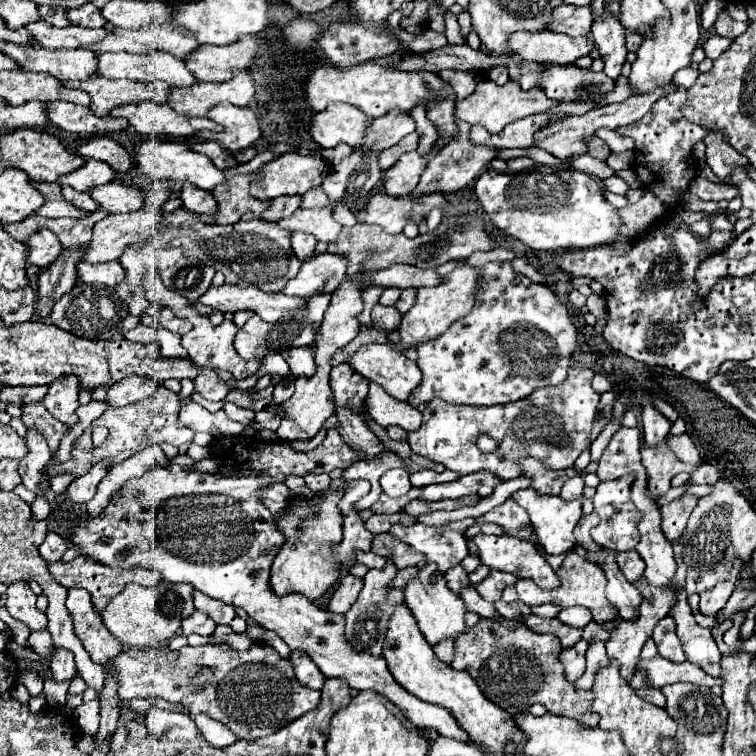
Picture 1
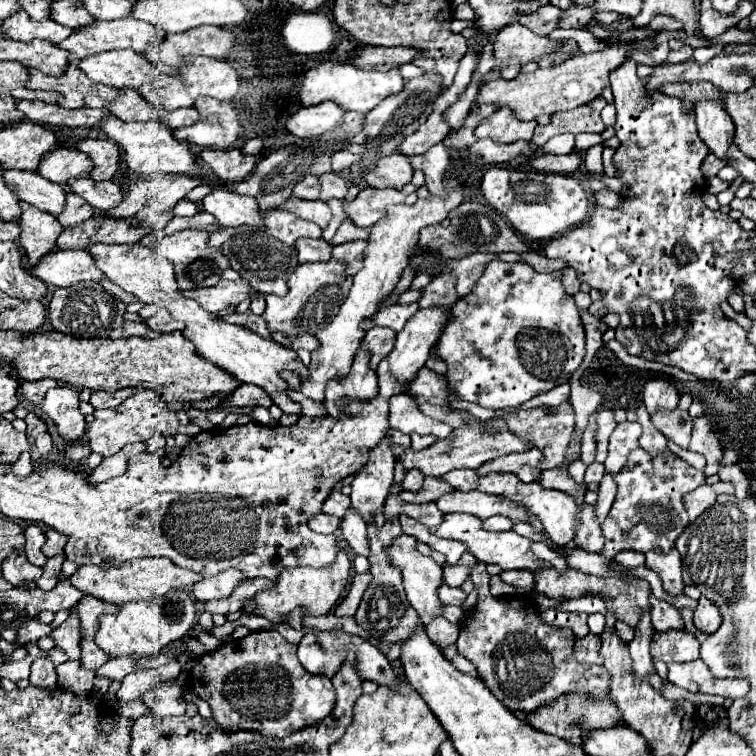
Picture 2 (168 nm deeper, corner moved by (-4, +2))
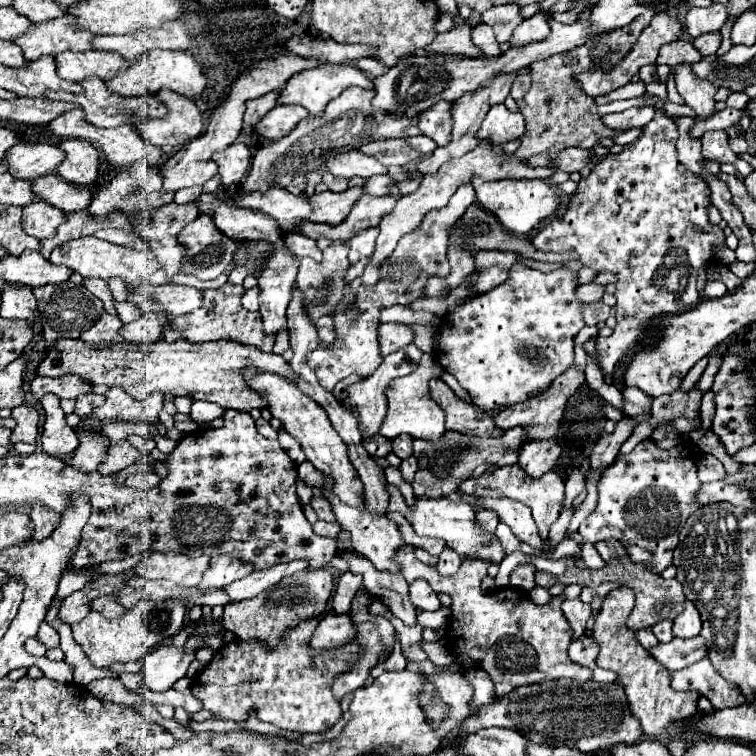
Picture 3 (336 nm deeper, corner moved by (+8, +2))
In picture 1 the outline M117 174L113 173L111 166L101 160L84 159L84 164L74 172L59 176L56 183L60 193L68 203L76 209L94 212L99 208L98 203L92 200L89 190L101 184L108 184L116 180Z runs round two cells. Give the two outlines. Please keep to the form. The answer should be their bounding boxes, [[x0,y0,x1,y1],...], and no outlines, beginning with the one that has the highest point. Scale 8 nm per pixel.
[[56,159,117,192],[60,186,99,213]]

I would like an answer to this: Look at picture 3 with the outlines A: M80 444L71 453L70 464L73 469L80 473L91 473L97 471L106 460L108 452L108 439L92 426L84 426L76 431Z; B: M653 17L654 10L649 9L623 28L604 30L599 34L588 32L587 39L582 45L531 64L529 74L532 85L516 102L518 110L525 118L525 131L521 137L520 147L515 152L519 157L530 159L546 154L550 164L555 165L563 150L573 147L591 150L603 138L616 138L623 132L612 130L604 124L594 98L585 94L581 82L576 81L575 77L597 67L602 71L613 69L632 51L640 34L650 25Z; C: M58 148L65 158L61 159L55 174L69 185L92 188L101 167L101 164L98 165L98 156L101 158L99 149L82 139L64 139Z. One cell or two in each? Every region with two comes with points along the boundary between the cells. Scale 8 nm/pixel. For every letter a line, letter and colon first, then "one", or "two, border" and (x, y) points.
A: one
B: one
C: one

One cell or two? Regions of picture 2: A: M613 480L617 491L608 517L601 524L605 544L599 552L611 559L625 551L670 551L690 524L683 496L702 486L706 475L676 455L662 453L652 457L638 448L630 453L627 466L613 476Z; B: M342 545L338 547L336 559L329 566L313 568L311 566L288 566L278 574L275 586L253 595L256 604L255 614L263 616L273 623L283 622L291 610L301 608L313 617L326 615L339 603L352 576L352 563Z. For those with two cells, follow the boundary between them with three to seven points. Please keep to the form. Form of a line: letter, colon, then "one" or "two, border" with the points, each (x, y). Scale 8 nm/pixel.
A: one
B: one

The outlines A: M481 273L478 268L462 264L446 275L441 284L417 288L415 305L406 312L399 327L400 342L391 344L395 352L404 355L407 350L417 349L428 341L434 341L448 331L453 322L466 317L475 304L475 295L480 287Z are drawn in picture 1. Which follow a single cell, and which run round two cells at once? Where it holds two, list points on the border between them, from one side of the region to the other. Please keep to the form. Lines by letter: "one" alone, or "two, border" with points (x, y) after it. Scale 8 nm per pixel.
A: one

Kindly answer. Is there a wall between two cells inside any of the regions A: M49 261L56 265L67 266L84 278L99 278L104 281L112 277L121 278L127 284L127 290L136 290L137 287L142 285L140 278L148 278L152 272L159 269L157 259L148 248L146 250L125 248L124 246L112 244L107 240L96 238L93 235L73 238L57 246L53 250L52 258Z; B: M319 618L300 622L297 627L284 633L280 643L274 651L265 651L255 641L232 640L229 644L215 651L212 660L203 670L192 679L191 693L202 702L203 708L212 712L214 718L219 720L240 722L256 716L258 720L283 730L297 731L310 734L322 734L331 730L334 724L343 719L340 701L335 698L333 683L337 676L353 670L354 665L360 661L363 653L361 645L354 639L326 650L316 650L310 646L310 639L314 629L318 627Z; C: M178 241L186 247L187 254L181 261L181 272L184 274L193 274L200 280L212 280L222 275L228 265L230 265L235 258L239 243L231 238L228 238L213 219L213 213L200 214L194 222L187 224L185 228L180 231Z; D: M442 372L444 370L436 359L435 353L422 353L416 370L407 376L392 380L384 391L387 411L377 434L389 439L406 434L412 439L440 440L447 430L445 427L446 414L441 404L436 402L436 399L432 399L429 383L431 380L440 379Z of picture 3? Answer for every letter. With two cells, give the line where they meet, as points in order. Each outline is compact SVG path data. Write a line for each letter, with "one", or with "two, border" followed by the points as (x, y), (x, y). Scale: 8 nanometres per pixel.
A: one
B: one
C: one
D: one

